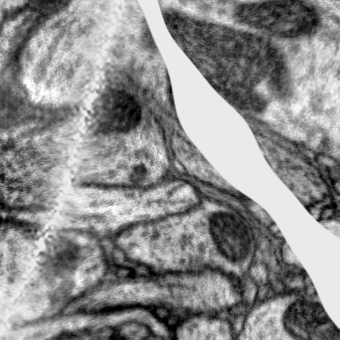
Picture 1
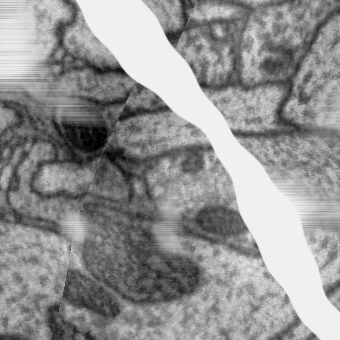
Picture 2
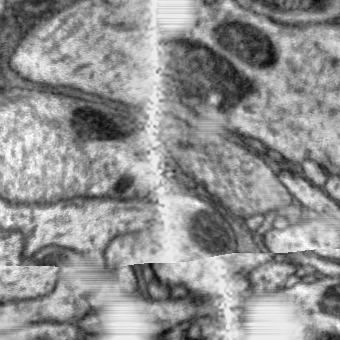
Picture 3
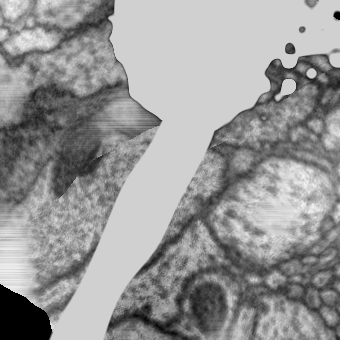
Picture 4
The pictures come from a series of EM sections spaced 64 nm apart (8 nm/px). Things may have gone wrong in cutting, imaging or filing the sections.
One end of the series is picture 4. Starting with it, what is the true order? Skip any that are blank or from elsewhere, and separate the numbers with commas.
4, 3, 1, 2

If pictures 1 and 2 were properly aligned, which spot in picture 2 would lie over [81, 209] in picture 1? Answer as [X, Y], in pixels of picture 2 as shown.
[254, 105]

